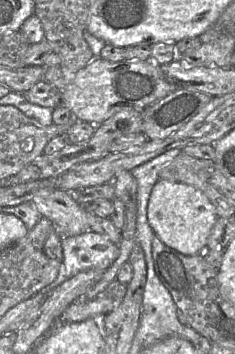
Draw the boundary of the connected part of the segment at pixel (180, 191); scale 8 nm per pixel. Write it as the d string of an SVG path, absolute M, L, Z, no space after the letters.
M158 180L148 202L147 218L154 234L168 247L183 255L203 253L218 218L214 205L194 186Z

